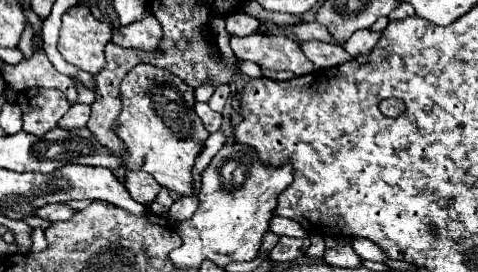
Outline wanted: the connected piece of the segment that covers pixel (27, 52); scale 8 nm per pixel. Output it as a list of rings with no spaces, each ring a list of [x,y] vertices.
[[[26,20],[26,27],[24,32],[21,35],[18,44],[18,49],[22,52],[24,59],[30,58],[34,53],[32,49],[32,36],[33,36],[32,27],[30,23],[27,22]]]

